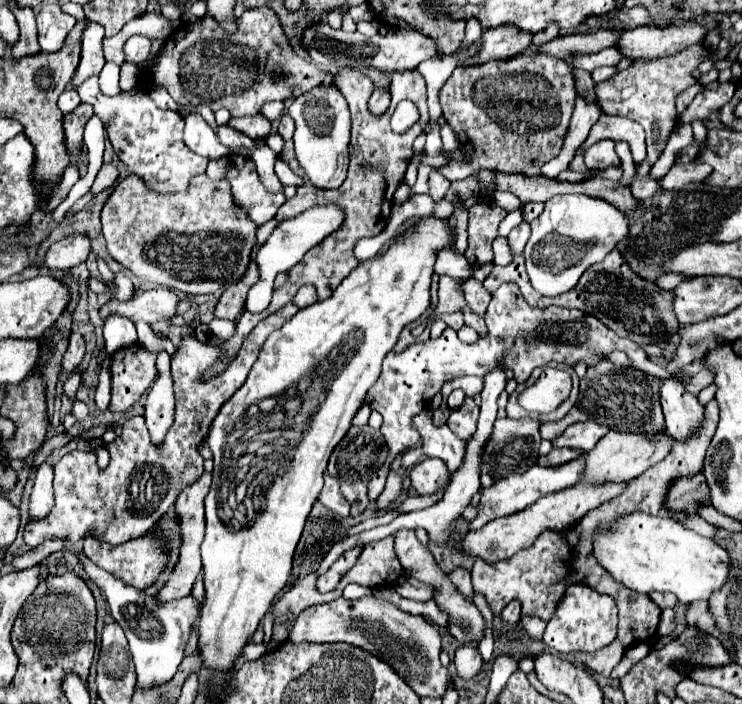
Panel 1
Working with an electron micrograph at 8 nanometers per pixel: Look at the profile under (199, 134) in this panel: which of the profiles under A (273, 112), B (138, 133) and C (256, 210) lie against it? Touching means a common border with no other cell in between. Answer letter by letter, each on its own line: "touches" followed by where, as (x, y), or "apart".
A: apart
B: touches (187, 146)
C: touches (219, 158)

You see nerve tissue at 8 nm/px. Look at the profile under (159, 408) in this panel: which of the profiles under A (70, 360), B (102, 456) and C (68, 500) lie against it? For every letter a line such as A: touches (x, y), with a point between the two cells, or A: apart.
A: apart
B: apart
C: touches (174, 411)

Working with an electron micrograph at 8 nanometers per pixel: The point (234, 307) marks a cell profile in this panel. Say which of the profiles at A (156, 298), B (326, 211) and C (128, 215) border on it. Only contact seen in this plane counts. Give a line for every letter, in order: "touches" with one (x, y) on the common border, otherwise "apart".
A: apart
B: touches (252, 283)
C: touches (241, 278)

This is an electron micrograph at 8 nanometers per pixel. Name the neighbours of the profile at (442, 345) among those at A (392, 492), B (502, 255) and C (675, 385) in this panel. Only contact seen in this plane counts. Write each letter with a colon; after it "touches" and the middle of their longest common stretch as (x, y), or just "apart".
A: touches (384, 485)
B: apart
C: touches (668, 378)

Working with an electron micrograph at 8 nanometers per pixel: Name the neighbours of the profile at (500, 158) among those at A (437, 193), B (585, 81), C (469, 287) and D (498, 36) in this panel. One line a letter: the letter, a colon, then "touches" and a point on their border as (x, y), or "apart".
A: touches (444, 175)
B: touches (574, 81)
C: apart
D: touches (493, 60)

